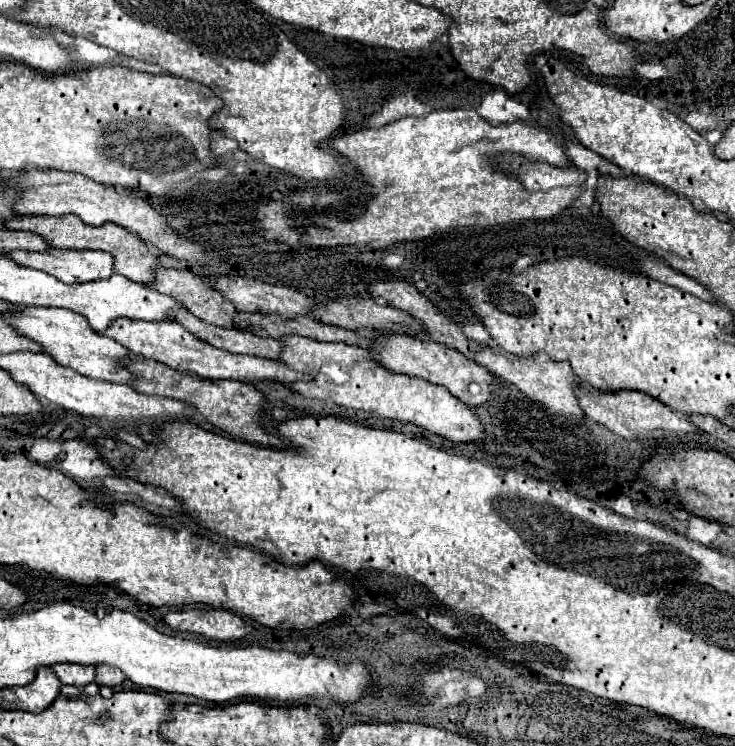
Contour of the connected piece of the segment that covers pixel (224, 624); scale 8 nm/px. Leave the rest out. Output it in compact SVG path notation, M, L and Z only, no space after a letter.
M209 608L171 610L165 616L165 622L173 630L197 632L197 634L205 634L207 638L221 640L221 642L239 640L247 634L243 618L229 610L209 610Z

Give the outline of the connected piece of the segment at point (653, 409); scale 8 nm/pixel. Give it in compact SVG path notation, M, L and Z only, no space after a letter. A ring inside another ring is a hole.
M587 384L575 386L575 396L579 400L579 406L587 416L603 426L607 426L611 432L615 432L621 438L633 438L641 432L653 430L653 428L667 428L667 430L691 430L691 424L683 418L683 414L671 410L669 406L661 404L659 400L637 392L637 390L617 390L617 392L605 392L589 388Z

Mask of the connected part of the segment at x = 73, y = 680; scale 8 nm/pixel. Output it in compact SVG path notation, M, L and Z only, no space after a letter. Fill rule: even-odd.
M63 662L63 664L55 664L53 670L63 684L73 684L77 688L95 680L95 666L81 666L81 664Z

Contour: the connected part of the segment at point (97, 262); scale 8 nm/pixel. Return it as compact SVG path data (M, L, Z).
M49 248L45 252L13 250L7 256L23 268L35 268L51 274L63 284L105 280L113 274L111 254L99 250L59 250L59 248Z

